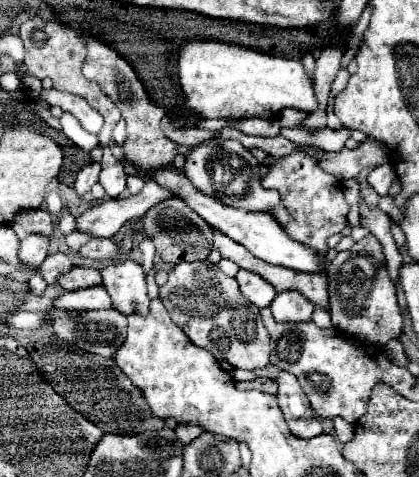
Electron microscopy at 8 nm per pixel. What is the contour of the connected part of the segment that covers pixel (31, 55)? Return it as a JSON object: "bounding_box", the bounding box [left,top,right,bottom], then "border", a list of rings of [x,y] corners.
{"bounding_box":[19,17,121,147],"border":[[[33,17],[29,21],[25,21],[19,29],[19,37],[23,39],[25,43],[25,65],[27,69],[39,77],[39,79],[45,79],[49,77],[53,81],[53,87],[57,91],[63,91],[63,93],[73,93],[73,95],[79,95],[83,97],[97,113],[103,115],[105,119],[105,125],[99,133],[99,139],[101,139],[101,145],[107,147],[109,141],[111,141],[111,133],[113,133],[113,127],[117,125],[117,121],[121,119],[121,113],[117,109],[117,105],[103,93],[103,89],[95,83],[95,81],[89,81],[83,77],[81,73],[81,65],[87,57],[87,49],[85,49],[85,41],[75,33],[71,31],[69,27],[61,25],[59,21],[43,21],[39,17]]]}

